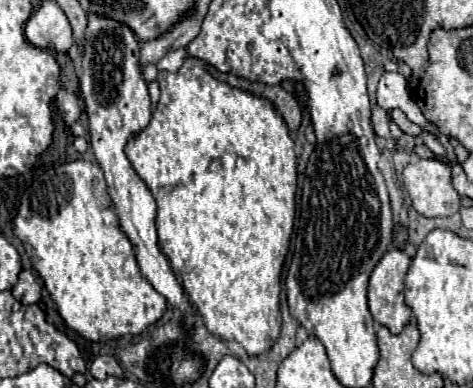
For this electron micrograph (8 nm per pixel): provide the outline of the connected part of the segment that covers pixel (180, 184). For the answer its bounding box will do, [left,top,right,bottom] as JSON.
[126,57,296,355]

